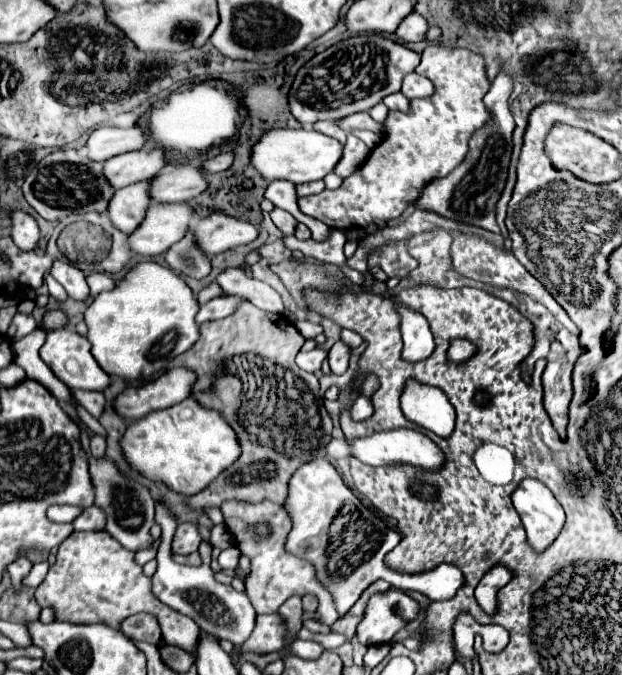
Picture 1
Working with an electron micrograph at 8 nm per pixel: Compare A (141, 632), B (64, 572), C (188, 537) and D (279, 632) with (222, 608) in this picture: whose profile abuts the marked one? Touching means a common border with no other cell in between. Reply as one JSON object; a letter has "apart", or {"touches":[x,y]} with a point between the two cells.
{"A":"apart","B":{"touches":[174,609]},"C":{"touches":[173,537]},"D":{"touches":[251,633]}}

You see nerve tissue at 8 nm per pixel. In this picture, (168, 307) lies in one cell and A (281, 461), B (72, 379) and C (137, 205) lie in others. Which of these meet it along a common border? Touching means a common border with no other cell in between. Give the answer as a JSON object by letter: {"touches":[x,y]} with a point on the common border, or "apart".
{"A":{"touches":[187,350]},"B":{"touches":[95,358]},"C":"apart"}

